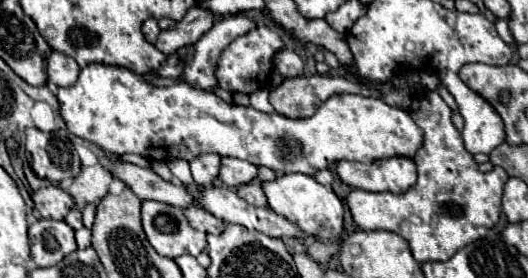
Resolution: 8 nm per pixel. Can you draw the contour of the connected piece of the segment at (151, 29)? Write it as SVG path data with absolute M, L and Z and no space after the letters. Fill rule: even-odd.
M154 18L146 20L146 22L144 22L144 26L142 26L142 32L144 32L144 36L146 36L146 40L148 40L150 44L156 44L156 38L158 38L158 34L160 34L158 22L156 22Z

